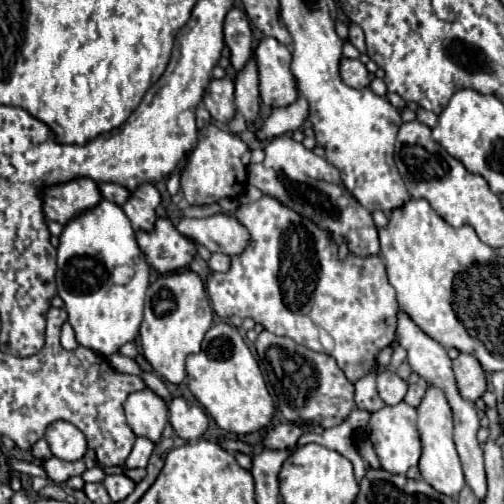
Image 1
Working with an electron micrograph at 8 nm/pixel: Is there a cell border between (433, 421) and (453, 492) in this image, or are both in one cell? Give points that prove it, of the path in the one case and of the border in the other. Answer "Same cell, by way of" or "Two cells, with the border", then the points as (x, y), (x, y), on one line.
Same cell, by way of (443, 457)

